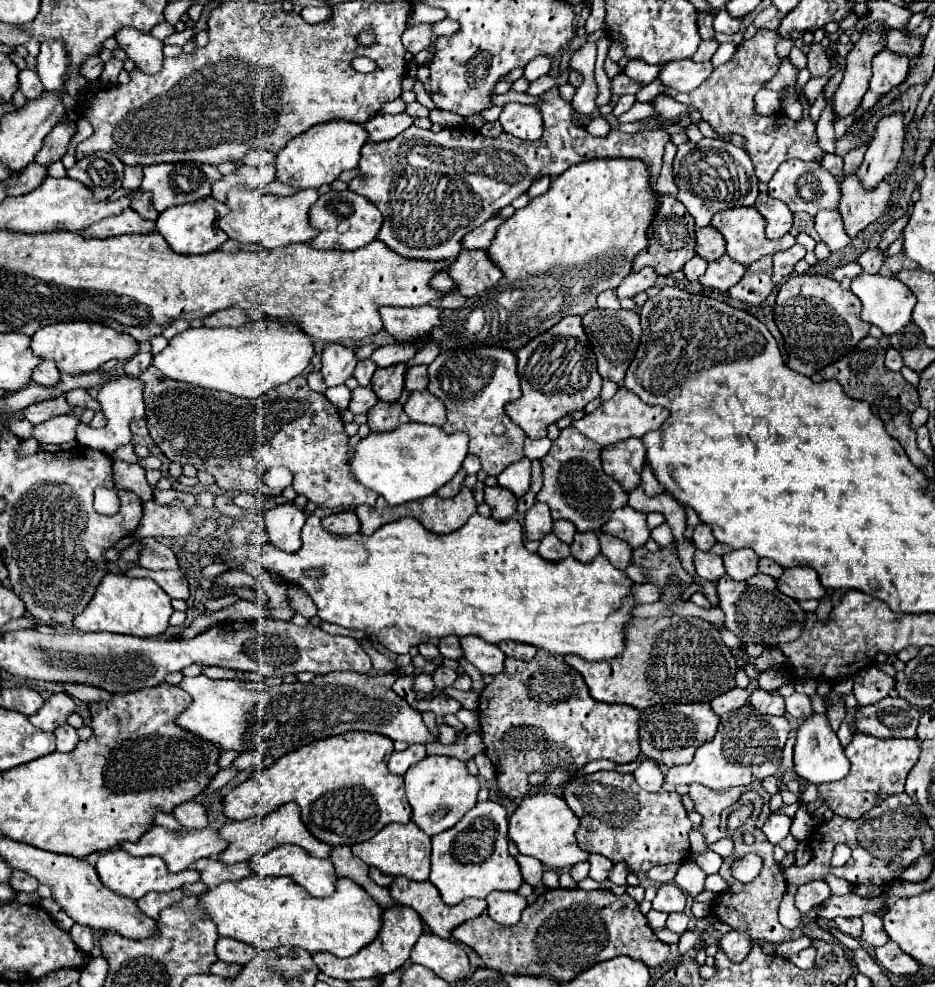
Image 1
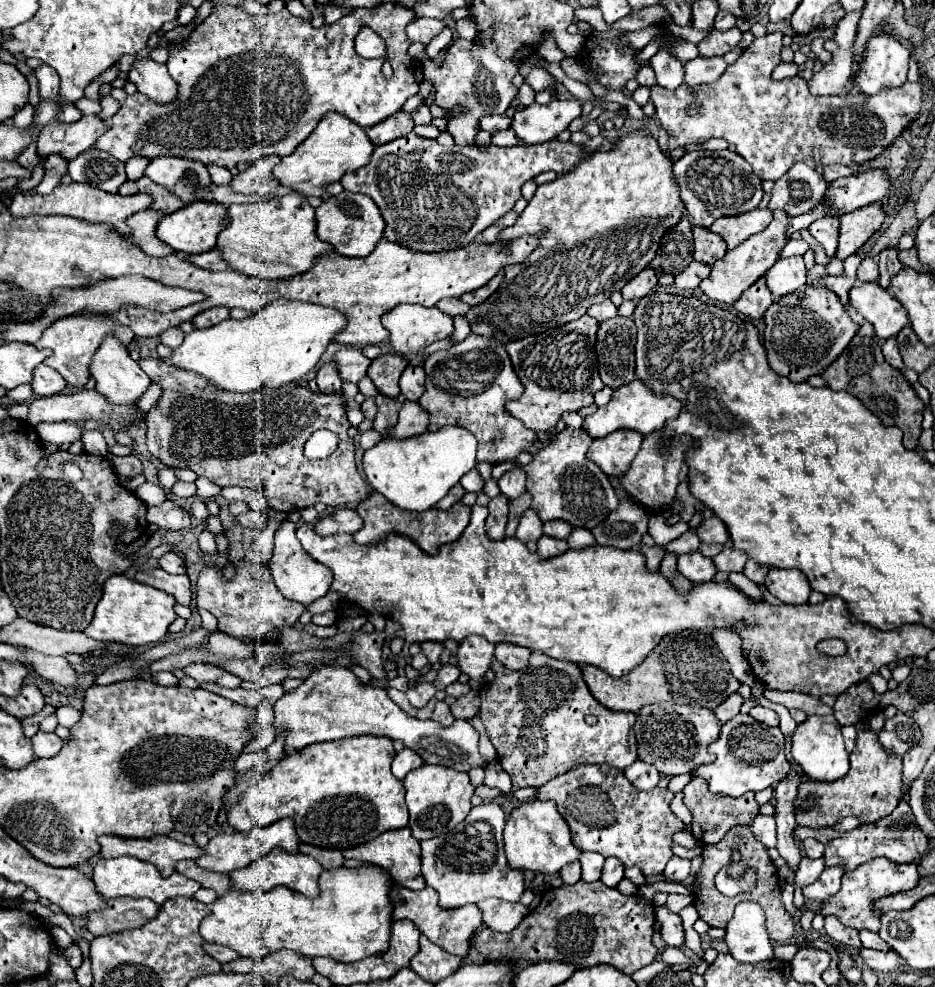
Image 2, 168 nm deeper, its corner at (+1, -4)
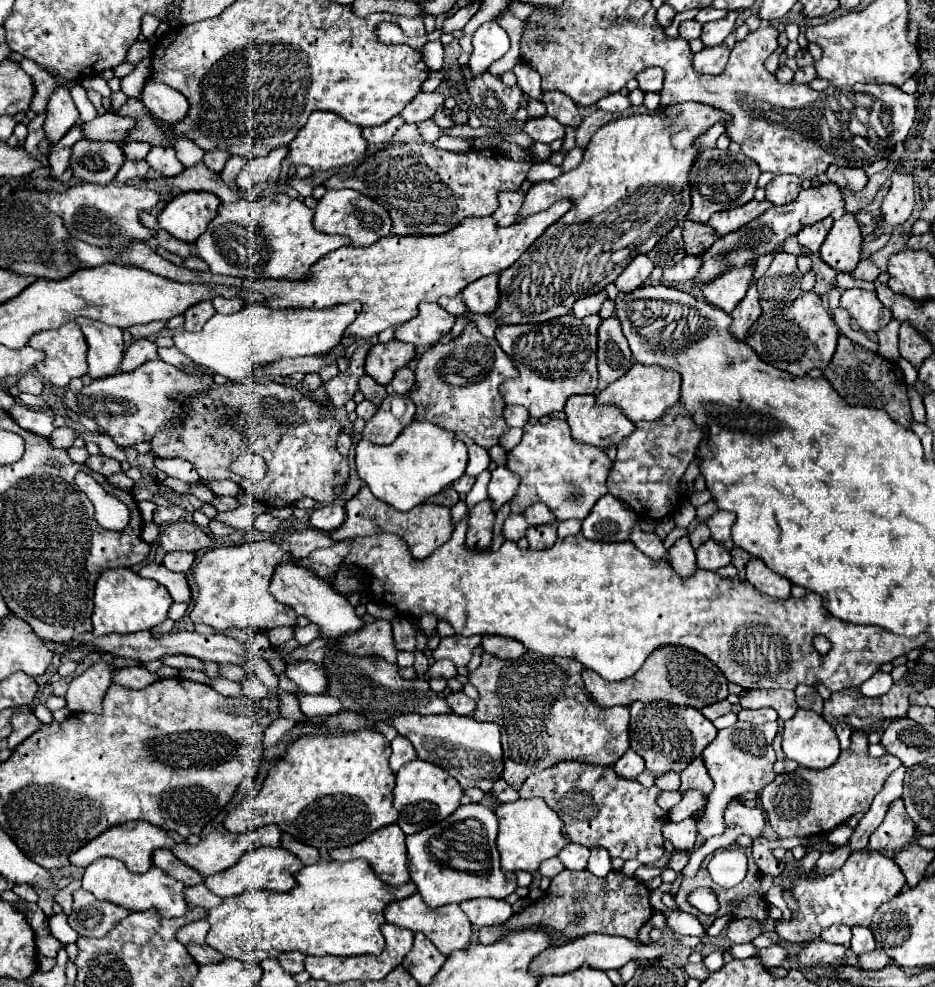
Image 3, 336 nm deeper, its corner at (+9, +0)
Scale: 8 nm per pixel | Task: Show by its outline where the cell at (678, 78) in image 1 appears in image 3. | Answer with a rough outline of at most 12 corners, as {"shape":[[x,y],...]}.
{"shape":[[726,44],[694,54],[700,74],[720,74],[730,50]]}

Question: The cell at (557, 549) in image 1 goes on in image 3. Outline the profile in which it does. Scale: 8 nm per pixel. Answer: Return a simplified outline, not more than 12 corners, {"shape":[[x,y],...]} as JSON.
{"shape":[[530,526],[526,538],[532,550],[550,548],[556,542],[556,526]]}

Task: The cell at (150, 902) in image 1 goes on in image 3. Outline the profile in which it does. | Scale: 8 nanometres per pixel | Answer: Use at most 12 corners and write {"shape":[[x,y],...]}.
{"shape":[[74,892],[68,924],[102,938],[126,916],[116,904]]}

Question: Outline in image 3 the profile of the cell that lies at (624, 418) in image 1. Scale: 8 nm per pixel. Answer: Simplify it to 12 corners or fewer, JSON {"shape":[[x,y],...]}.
{"shape":[[634,364],[596,404],[632,422],[660,420],[680,400],[680,374]]}

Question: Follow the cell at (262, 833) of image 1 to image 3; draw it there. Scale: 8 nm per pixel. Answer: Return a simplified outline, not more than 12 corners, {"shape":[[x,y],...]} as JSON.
{"shape":[[280,828],[212,832],[172,854],[202,876],[234,866],[252,848],[278,848]]}

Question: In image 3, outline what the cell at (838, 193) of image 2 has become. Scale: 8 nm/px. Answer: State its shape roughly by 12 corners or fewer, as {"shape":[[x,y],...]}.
{"shape":[[828,182],[720,236],[700,260],[702,288],[728,266],[784,250],[802,226],[844,208]]}

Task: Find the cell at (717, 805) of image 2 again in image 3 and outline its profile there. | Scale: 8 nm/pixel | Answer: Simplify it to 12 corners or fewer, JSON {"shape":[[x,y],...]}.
{"shape":[[702,756],[682,770],[680,792],[698,788],[710,794],[714,788]]}

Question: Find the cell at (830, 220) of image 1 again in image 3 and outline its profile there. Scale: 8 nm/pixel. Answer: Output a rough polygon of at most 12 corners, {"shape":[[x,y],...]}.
{"shape":[[834,218],[804,226],[798,244],[812,254],[820,250]]}

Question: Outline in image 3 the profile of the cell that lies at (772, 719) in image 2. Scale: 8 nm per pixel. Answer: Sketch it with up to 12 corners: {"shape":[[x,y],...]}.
{"shape":[[772,708],[740,710],[738,720],[764,724],[778,720]]}

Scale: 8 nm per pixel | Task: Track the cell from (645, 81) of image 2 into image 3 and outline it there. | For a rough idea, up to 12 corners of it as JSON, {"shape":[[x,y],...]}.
{"shape":[[660,68],[640,72],[642,92],[660,92],[664,72]]}

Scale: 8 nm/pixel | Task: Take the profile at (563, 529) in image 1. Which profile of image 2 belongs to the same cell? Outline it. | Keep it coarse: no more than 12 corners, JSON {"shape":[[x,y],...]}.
{"shape":[[564,520],[544,522],[544,534],[566,540],[572,526]]}

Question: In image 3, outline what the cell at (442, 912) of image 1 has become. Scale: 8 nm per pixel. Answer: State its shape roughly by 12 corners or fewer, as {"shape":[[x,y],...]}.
{"shape":[[416,892],[386,906],[388,924],[462,950],[472,924],[458,904],[428,908]]}

